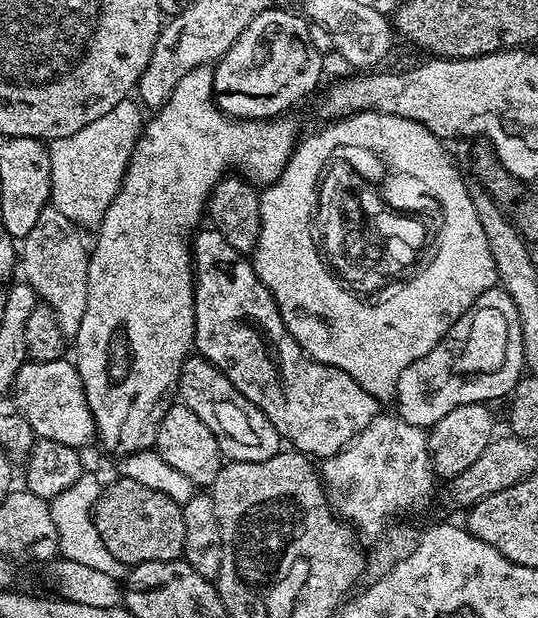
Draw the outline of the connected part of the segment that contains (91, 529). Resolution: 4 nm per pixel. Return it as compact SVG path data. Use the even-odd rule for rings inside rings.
M83 472L71 488L67 488L66 492L61 492L59 496L50 501L52 519L55 520L56 532L60 542L58 551L64 559L80 562L121 580L127 575L129 568L115 559L115 556L112 556L111 552L108 551L103 540L99 537L98 529L95 528L93 520L94 506L102 489L103 484L95 475Z

